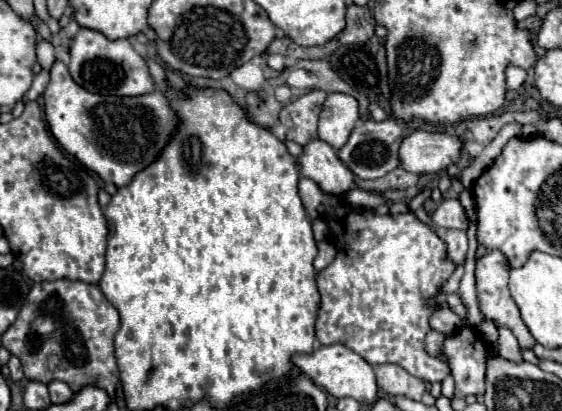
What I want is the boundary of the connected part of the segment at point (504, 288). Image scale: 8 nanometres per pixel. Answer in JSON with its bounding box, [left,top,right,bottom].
[476,249,536,349]

